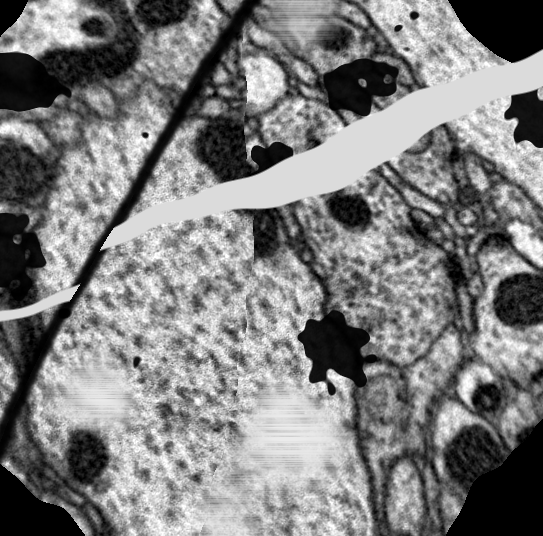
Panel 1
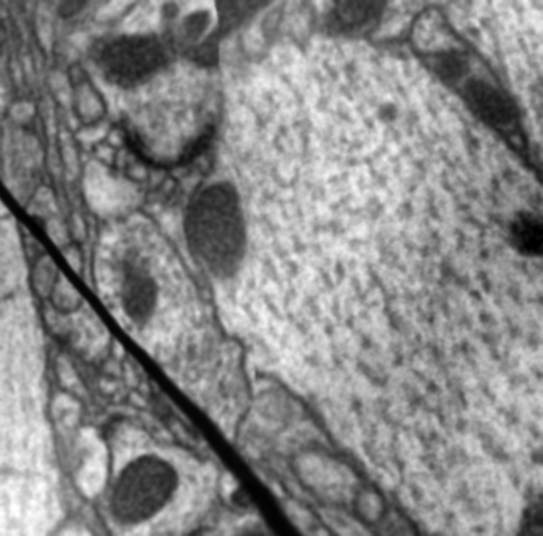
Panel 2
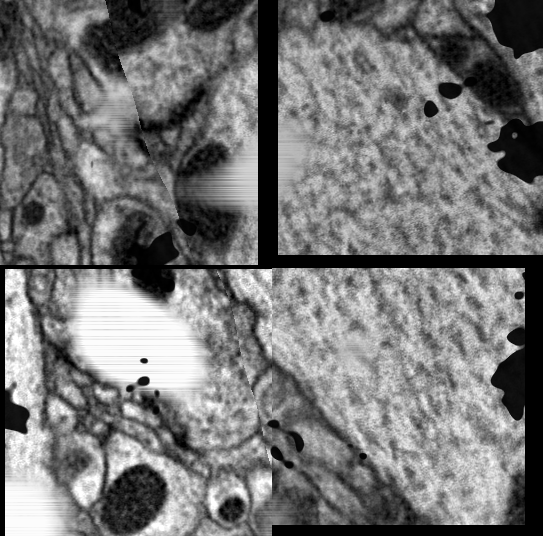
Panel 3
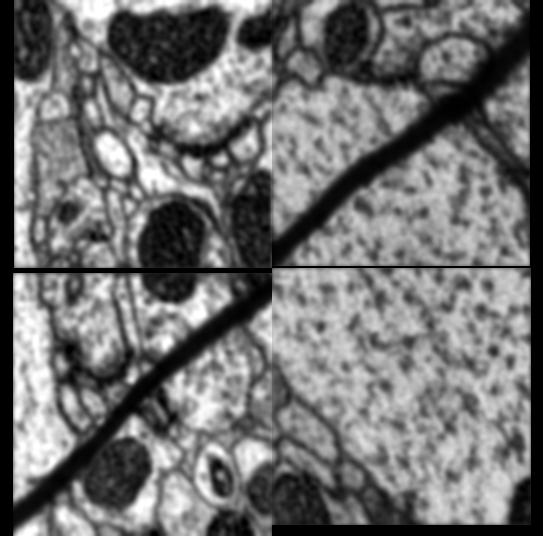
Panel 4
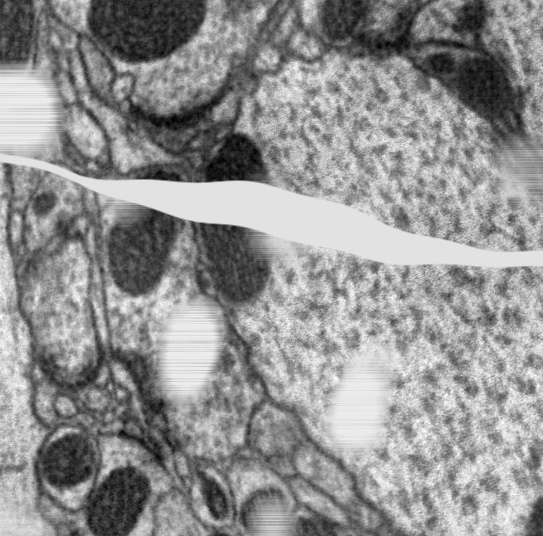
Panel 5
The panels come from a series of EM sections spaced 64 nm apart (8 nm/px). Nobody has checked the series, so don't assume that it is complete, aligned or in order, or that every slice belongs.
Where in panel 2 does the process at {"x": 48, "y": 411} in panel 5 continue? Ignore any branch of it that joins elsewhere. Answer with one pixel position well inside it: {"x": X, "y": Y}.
{"x": 66, "y": 412}

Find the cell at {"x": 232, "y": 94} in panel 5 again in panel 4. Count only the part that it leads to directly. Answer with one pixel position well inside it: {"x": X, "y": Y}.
{"x": 246, "y": 145}

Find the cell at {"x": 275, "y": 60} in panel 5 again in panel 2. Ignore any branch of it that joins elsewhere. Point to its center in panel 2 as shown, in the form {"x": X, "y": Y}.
{"x": 254, "y": 39}

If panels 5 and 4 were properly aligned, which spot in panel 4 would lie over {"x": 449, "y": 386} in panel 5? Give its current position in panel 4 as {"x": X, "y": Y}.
{"x": 429, "y": 356}

